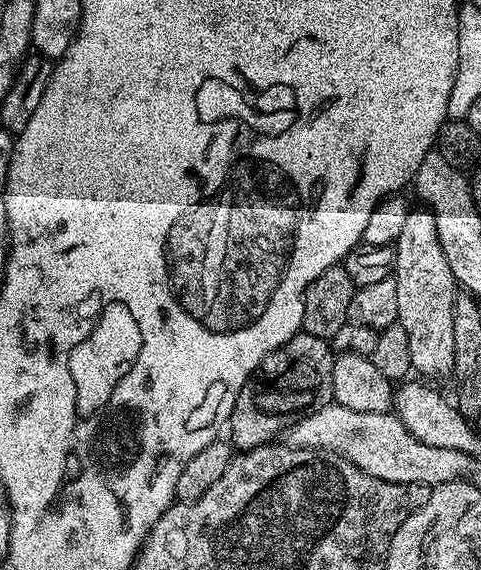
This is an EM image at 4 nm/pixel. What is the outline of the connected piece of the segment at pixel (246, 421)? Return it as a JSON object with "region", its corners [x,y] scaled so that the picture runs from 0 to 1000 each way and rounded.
{"region":[[[630,584],[615,586],[582,614],[563,618],[561,628],[547,639],[545,649],[518,665],[516,674],[499,684],[486,704],[486,718],[470,744],[470,756],[482,761],[478,775],[484,786],[493,793],[505,795],[524,791],[530,784],[563,779],[572,772],[565,768],[574,761],[576,768],[620,739],[628,739],[628,732],[636,732],[692,705],[688,679],[692,632],[694,618],[684,596]]]}

